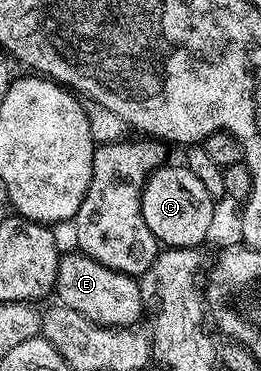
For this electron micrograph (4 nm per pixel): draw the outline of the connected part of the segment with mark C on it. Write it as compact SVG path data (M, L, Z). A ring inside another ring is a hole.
M164 165L155 168L143 184L141 217L145 225L149 225L149 233L153 233L153 237L159 240L164 248L202 248L211 226L215 223L215 203L216 200L209 193L209 189L205 189L201 180L189 173L186 165Z

